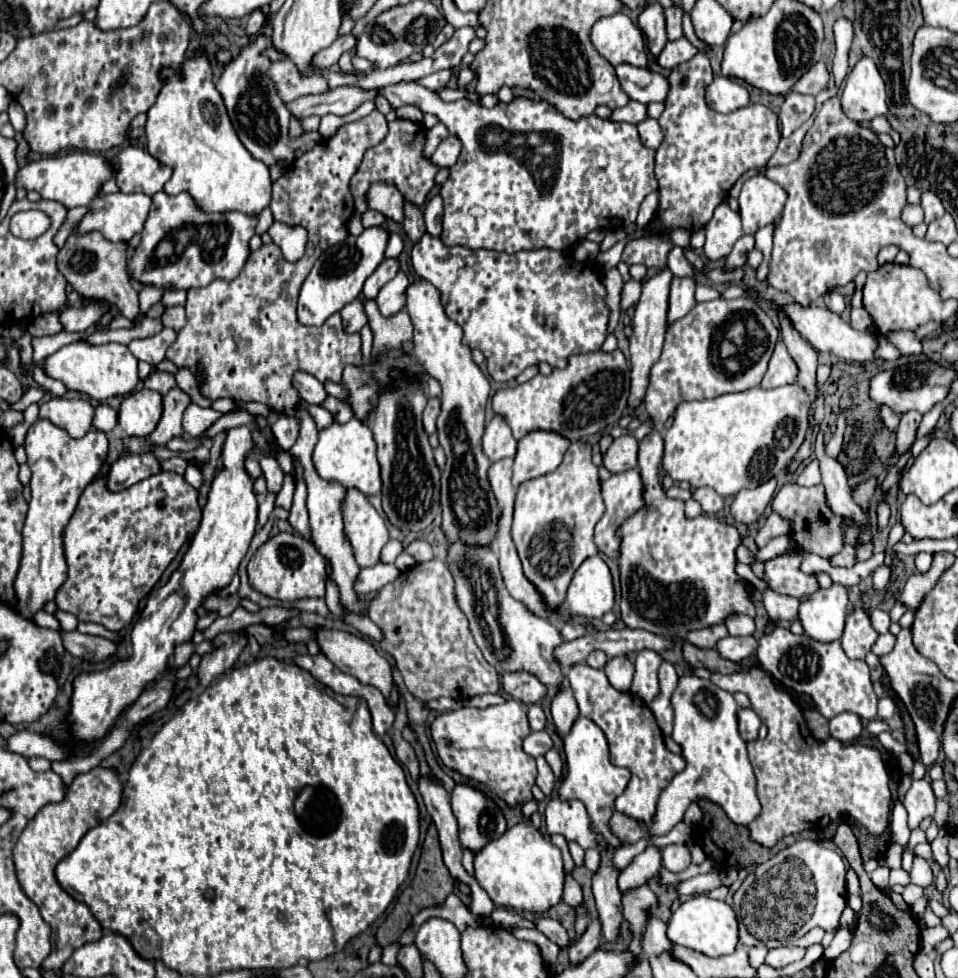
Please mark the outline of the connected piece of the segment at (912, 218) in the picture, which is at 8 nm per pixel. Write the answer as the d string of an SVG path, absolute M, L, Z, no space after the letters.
M905 206L905 212L903 212L903 222L907 226L917 226L923 222L923 210L921 206Z

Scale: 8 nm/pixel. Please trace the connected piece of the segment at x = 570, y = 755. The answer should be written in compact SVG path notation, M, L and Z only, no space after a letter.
M579 716L573 722L569 734L565 736L565 758L567 758L567 772L565 772L565 776L561 780L561 788L559 788L561 800L573 800L573 798L581 800L589 810L593 830L603 834L611 846L619 848L621 842L609 832L607 820L613 812L615 798L625 790L625 786L631 778L629 770L617 768L609 762L609 748L607 748L607 738L605 738L603 730L585 716Z

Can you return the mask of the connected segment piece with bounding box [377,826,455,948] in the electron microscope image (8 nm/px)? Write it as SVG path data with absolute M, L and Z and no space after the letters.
M429 826L429 832L427 832L425 842L423 842L423 852L421 852L421 860L419 860L419 866L417 866L417 874L411 880L411 886L407 886L401 892L401 896L397 898L397 904L395 904L393 912L379 926L379 930L377 930L377 944L381 948L385 948L385 946L389 946L393 942L399 942L401 934L411 926L413 916L419 914L421 910L429 908L429 906L441 904L447 898L447 894L453 892L453 886L455 886L455 880L449 874L449 870L447 870L447 866L443 864L443 858L441 858L441 846L437 842L437 830L435 830L435 826Z

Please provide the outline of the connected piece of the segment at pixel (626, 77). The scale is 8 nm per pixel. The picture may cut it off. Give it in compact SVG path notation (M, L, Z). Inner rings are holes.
M617 66L617 78L621 82L623 92L641 104L663 102L669 92L669 80L661 74L651 72L649 68L635 68L635 66Z

